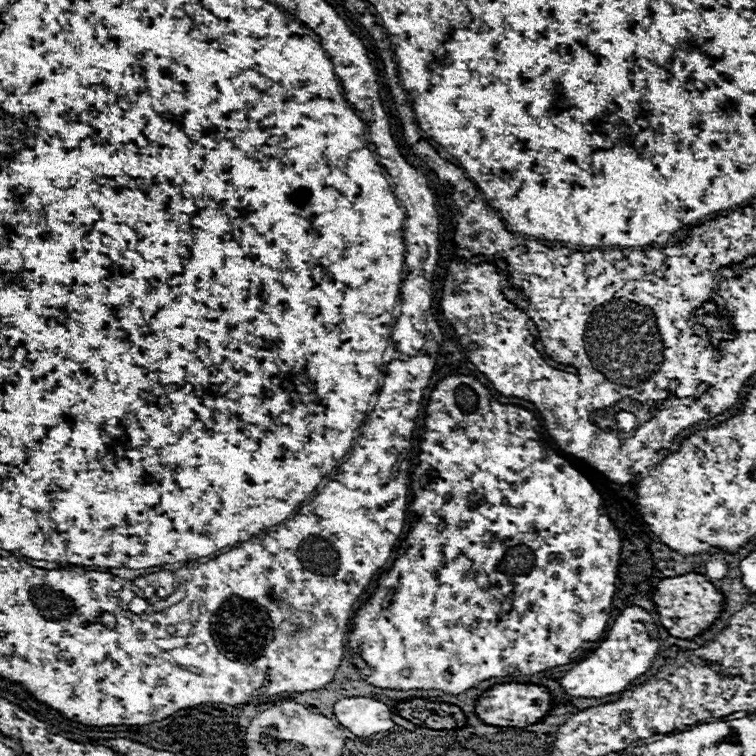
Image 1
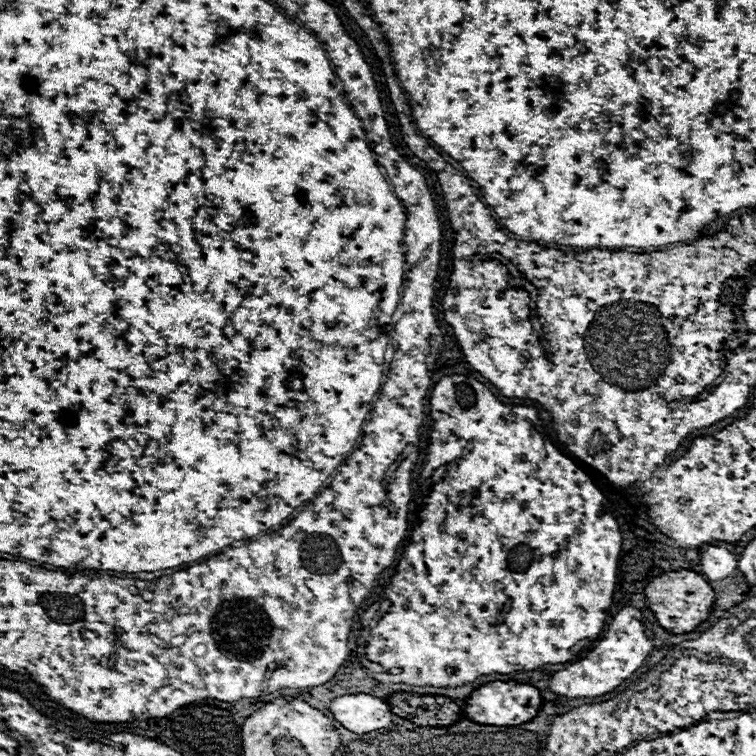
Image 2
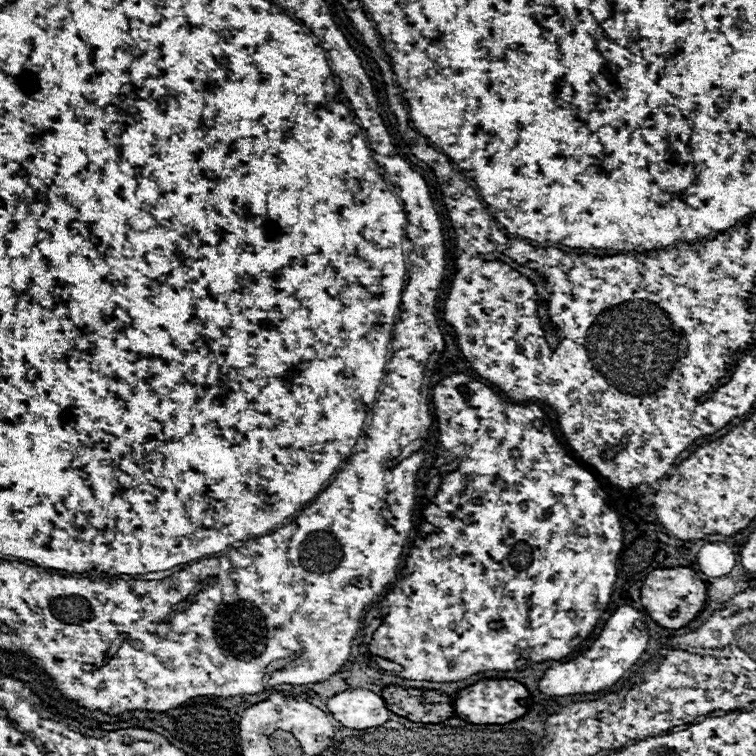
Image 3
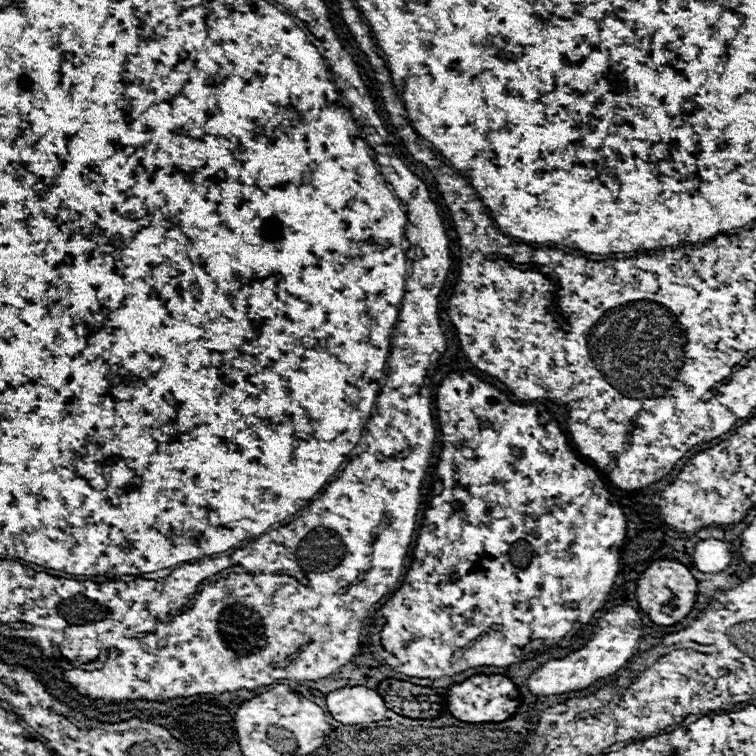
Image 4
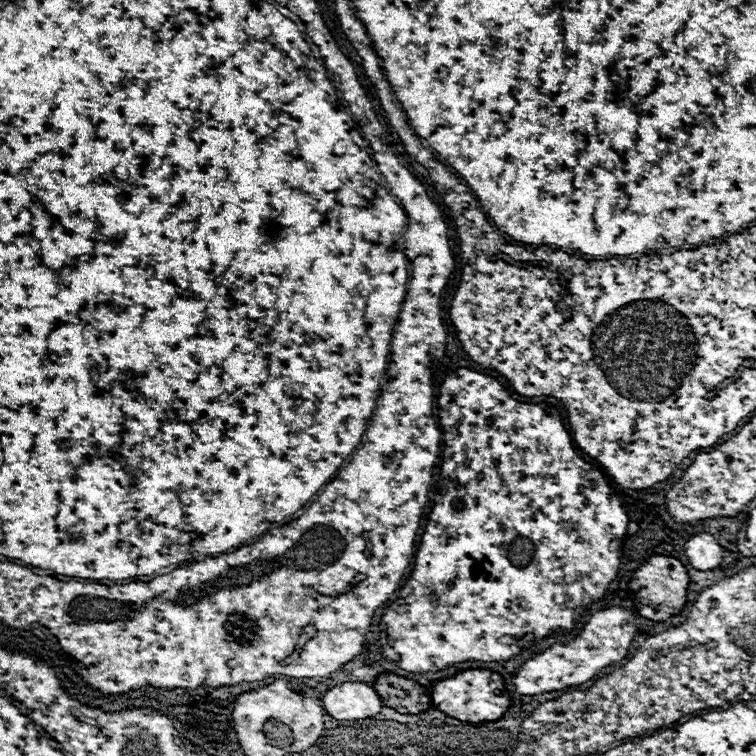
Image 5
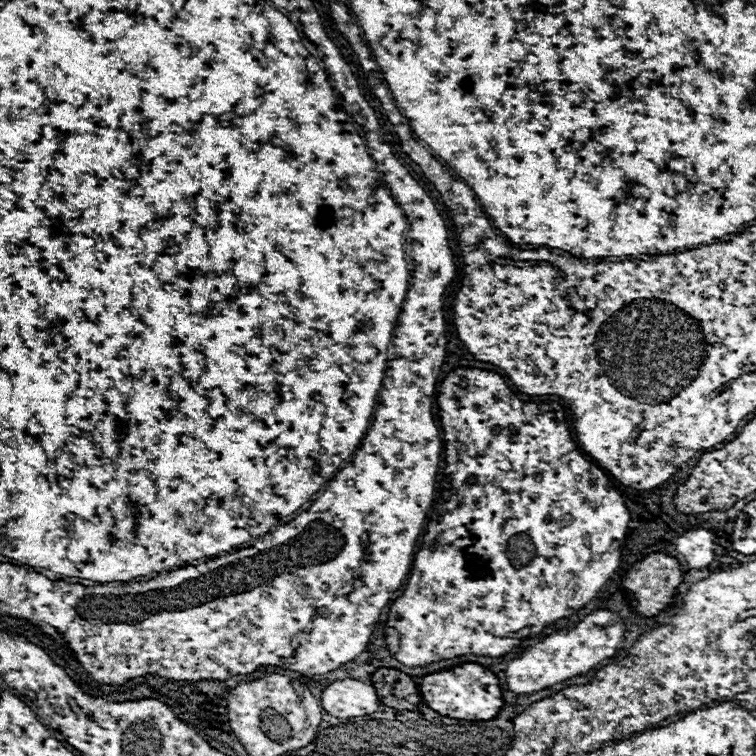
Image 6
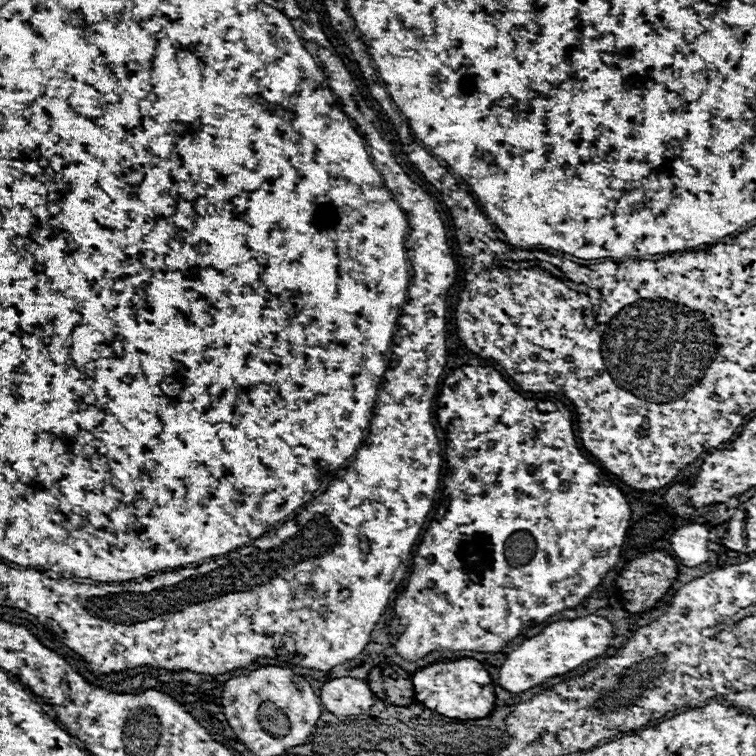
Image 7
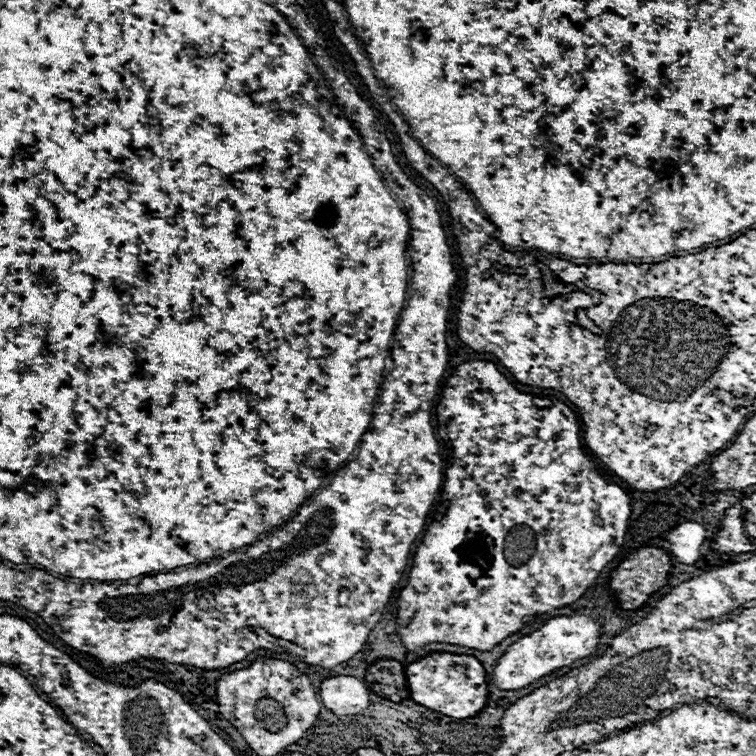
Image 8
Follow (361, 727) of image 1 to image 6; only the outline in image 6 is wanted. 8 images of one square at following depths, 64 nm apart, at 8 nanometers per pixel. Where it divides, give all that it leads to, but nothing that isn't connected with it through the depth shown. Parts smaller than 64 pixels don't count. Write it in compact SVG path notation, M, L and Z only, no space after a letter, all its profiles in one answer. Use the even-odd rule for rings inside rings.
M344 678L322 690L322 708L336 718L356 718L376 712L378 696L366 682Z

